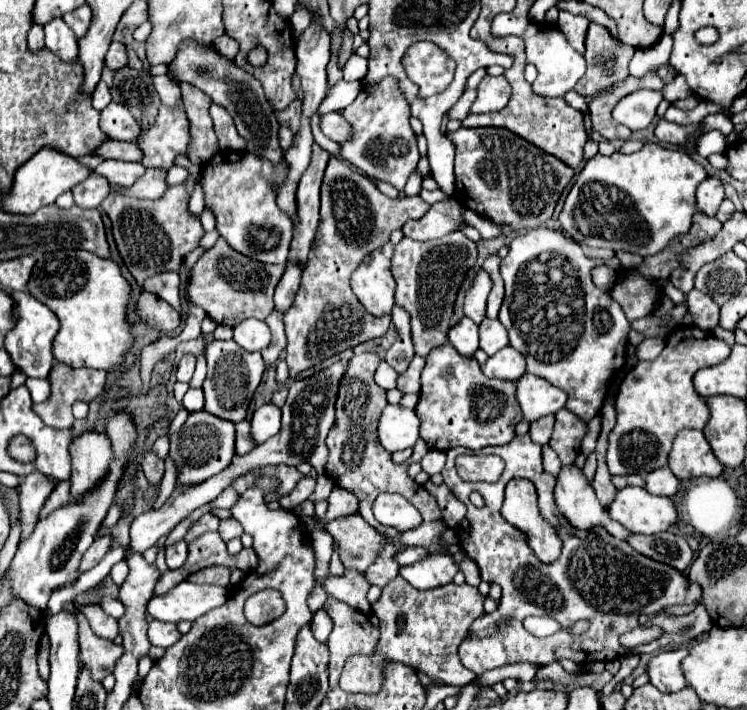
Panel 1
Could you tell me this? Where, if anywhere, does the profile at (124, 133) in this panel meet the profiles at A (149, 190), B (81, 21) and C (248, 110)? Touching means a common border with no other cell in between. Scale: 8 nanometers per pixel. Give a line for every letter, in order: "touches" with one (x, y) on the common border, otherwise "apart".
A: apart
B: apart
C: apart

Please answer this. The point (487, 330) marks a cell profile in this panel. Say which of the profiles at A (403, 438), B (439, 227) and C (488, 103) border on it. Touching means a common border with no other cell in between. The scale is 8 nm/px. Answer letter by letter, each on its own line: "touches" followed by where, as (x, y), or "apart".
A: apart
B: apart
C: apart

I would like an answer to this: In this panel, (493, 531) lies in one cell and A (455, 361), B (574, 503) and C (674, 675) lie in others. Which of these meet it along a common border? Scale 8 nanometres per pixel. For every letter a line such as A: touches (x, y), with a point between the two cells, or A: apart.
A: touches (481, 448)
B: touches (577, 528)
C: touches (667, 648)

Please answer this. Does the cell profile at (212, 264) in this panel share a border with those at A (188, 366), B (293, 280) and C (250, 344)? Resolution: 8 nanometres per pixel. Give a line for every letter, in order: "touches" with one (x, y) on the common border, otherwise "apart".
A: apart
B: touches (276, 285)
C: touches (249, 318)

